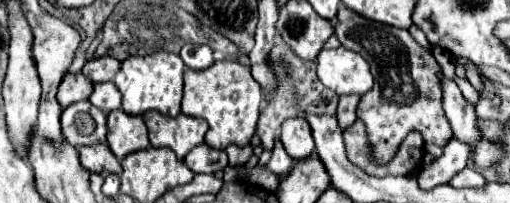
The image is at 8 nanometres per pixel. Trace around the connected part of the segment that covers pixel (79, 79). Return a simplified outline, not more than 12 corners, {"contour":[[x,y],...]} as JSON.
{"contour":[[66,73],[58,103],[68,107],[90,97],[92,81],[82,73]]}

